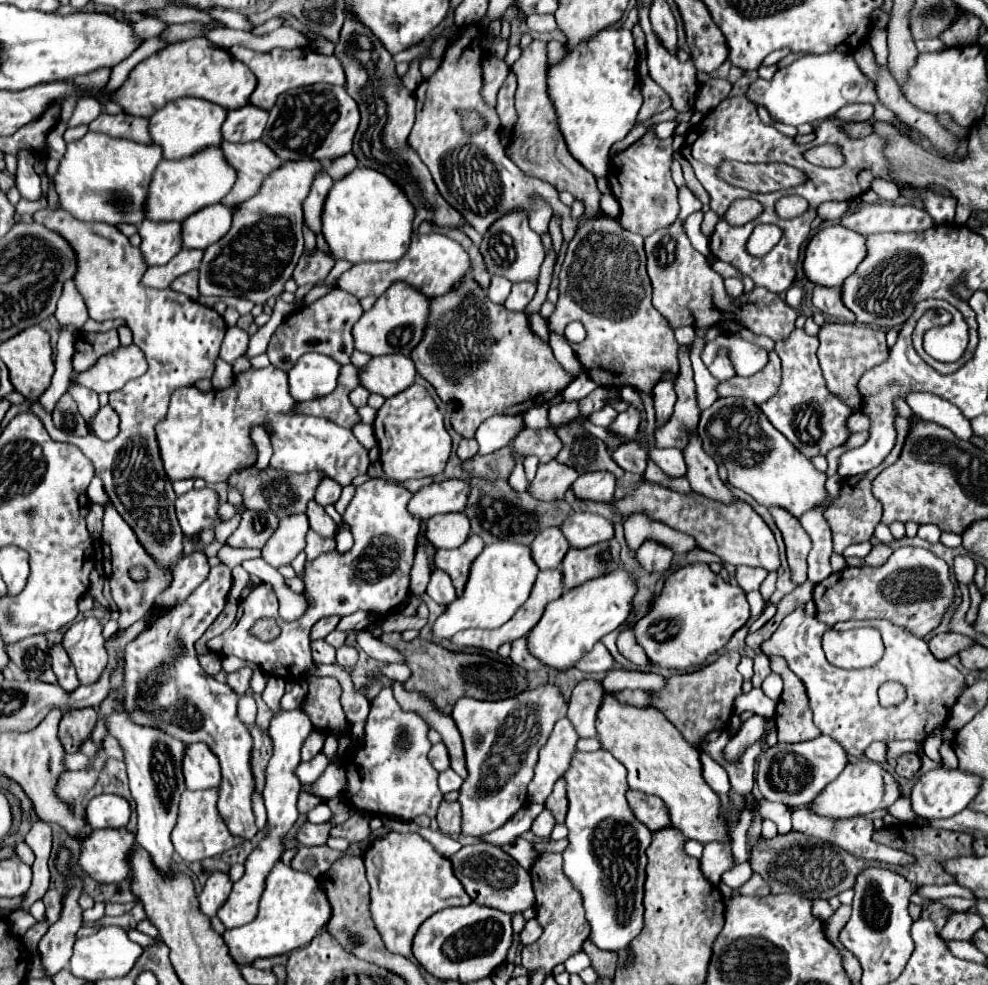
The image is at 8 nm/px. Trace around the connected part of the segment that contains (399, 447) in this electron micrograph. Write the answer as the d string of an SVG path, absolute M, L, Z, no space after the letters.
M413 384L401 394L387 398L377 412L373 428L381 450L381 468L387 478L405 482L411 478L439 476L445 470L451 454L451 436L443 424L443 414L423 386Z

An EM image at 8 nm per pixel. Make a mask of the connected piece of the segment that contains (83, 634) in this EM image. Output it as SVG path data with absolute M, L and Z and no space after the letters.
M89 616L71 624L63 636L61 646L75 666L81 684L95 684L107 668L107 650L101 630L101 622Z

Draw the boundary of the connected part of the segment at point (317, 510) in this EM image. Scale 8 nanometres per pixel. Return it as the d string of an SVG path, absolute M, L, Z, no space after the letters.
M311 500L309 504L307 504L307 518L309 518L309 526L317 532L317 534L321 534L321 536L327 536L327 538L333 538L335 536L335 530L337 530L337 526L335 526L335 522L327 516L327 512L323 510L323 506L319 506L315 500Z

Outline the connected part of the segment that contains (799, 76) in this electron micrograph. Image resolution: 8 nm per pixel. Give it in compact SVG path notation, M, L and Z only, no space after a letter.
M831 52L831 54L819 54L819 56L801 56L797 58L791 66L787 68L781 68L775 72L773 80L757 80L751 84L749 92L747 92L747 98L751 98L751 102L755 102L757 106L765 106L769 110L769 114L783 122L783 124L789 124L789 126L799 126L799 124L805 124L805 122L821 122L823 118L829 118L833 116L839 108L847 106L847 104L853 104L853 102L871 102L874 106L874 119L879 121L885 121L896 128L909 129L911 128L902 123L897 115L886 108L875 96L875 86L873 82L859 70L857 62L853 60L851 54L841 54L841 52Z

